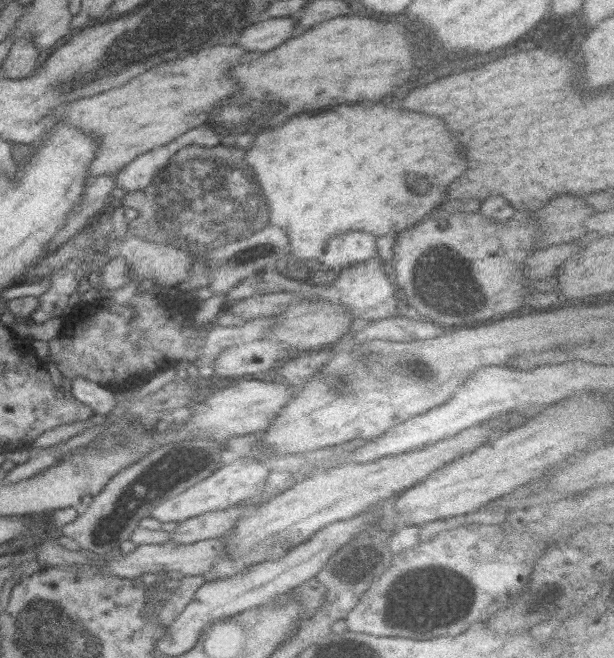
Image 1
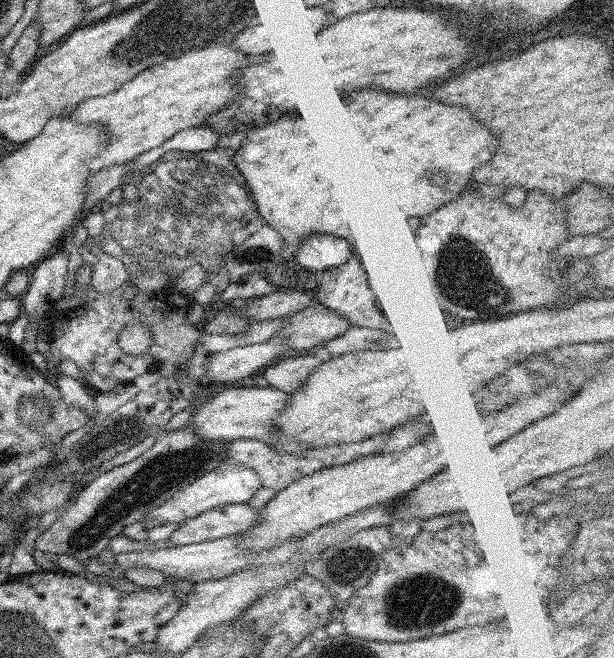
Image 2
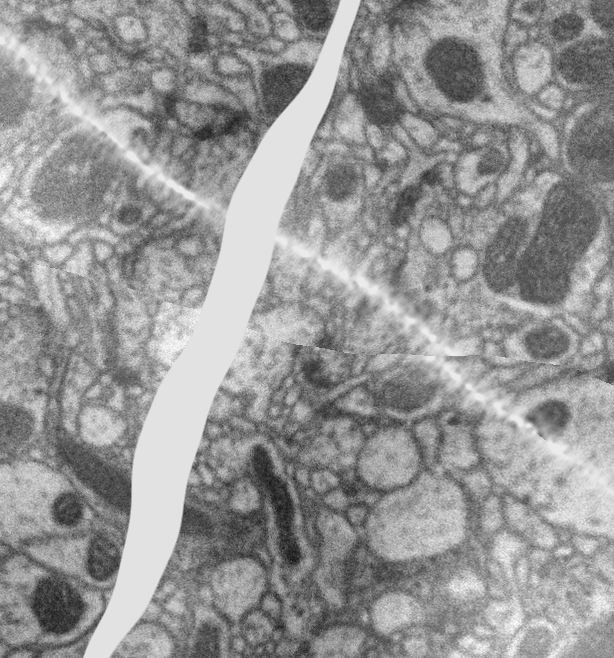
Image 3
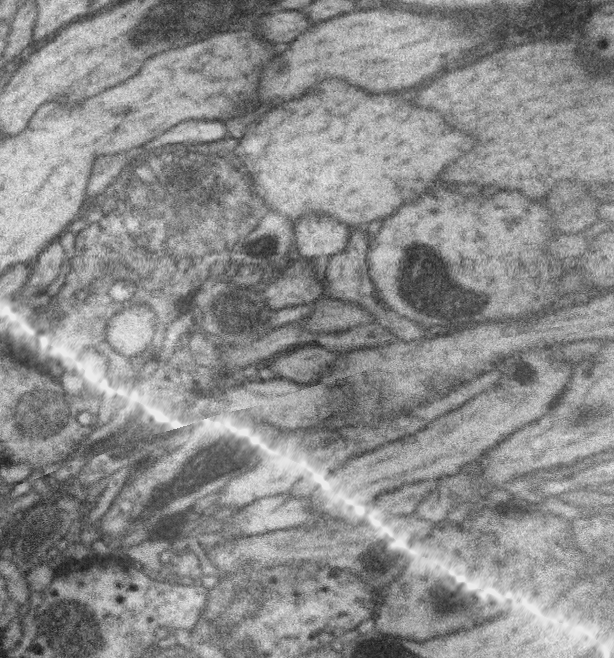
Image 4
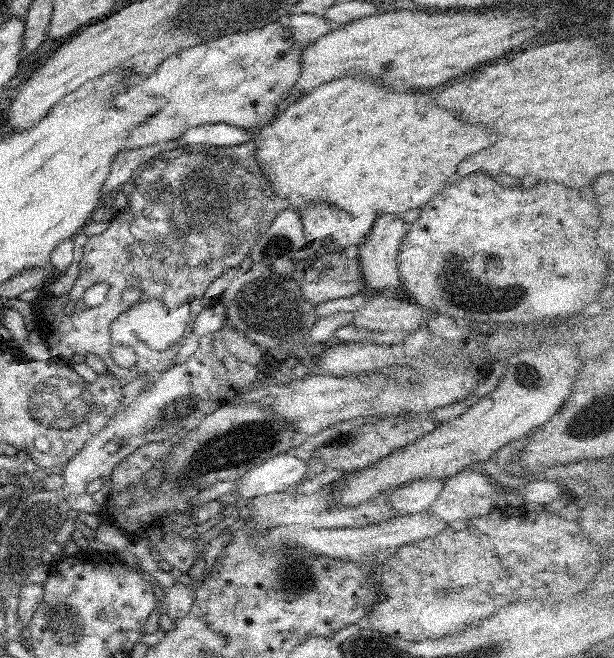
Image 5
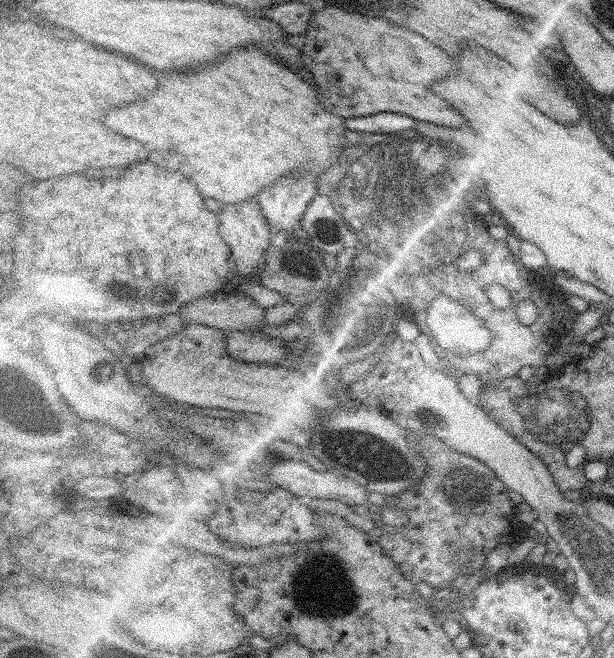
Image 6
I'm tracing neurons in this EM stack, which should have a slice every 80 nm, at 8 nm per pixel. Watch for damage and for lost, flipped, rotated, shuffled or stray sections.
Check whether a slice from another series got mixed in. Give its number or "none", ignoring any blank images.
3

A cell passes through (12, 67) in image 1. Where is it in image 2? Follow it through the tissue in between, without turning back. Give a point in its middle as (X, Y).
(27, 45)

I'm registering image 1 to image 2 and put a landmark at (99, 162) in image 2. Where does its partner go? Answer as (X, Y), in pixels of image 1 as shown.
(110, 158)

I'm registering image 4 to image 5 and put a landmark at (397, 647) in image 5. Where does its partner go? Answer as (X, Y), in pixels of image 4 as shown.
(406, 651)

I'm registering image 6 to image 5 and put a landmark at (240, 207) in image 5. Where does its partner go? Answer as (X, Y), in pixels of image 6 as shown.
(369, 194)

